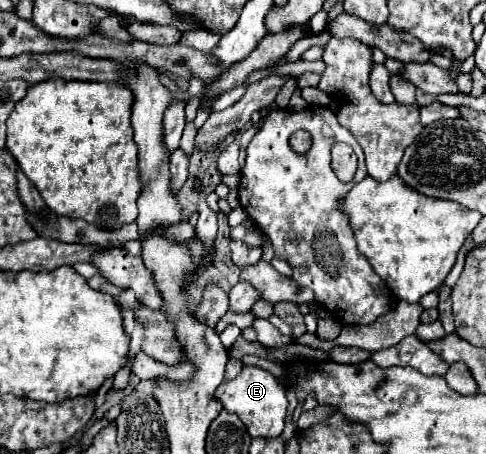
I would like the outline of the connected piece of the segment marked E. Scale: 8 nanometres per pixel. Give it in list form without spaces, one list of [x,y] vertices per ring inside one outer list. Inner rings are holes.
[[[243,366],[239,376],[219,384],[219,388],[215,390],[215,398],[227,412],[239,416],[239,420],[247,426],[251,438],[275,438],[283,432],[287,412],[285,386],[281,386],[281,382],[267,370],[261,370],[259,366]]]

